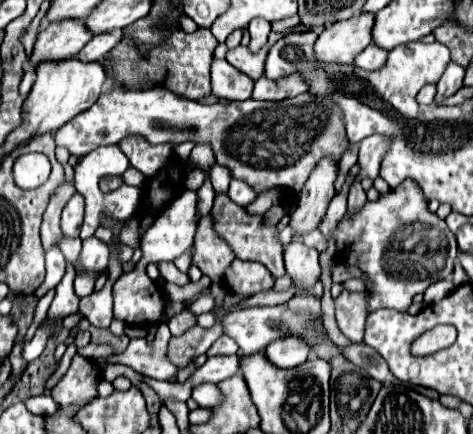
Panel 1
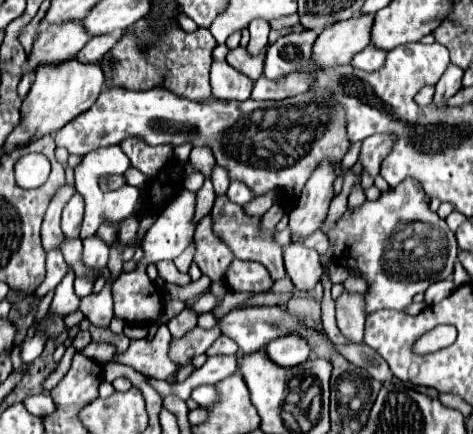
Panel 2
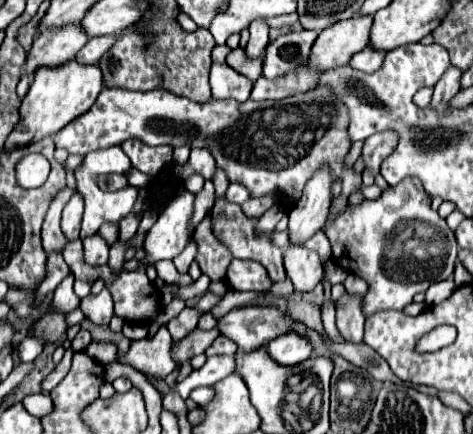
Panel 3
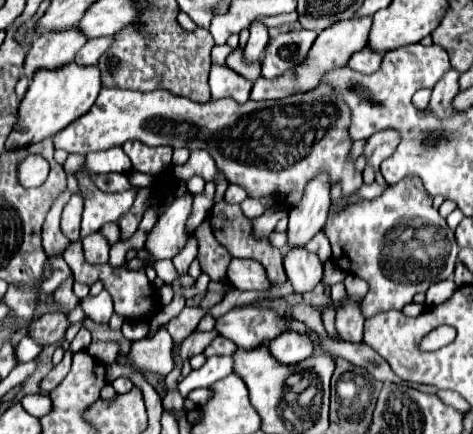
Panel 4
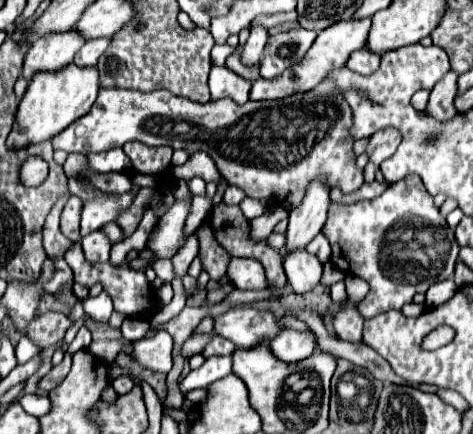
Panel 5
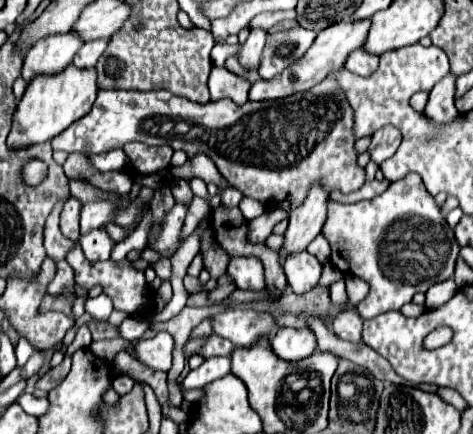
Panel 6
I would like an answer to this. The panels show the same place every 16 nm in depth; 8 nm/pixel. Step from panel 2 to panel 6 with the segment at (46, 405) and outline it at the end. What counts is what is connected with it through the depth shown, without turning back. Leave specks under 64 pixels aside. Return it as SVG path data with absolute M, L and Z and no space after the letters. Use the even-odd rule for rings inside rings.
M22 394L18 398L18 404L22 406L22 410L26 414L32 414L32 416L42 416L48 410L48 400L46 398L34 398L32 394Z

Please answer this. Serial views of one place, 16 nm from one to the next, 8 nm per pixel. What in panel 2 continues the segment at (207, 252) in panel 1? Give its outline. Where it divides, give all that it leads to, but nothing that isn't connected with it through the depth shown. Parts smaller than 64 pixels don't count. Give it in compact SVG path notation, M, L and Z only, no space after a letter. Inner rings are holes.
M204 216L204 220L200 222L200 230L196 230L194 242L196 242L194 262L200 266L202 274L210 276L212 282L220 282L234 256L230 248L226 248L224 242L216 238L216 234L212 232L210 216Z

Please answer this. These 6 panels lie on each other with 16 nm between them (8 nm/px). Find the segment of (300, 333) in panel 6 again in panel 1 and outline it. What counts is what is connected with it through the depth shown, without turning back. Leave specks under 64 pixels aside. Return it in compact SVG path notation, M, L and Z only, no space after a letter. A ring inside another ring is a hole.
M286 336L286 338L274 340L266 348L266 356L278 368L294 368L306 362L308 354L310 354L310 346L298 336Z

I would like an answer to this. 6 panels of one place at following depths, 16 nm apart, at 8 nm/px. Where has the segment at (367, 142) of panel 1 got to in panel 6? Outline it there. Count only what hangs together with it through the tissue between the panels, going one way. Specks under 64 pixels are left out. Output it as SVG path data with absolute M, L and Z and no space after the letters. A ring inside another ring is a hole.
M384 126L374 132L368 152L376 164L382 164L386 158L390 158L398 150L400 142L402 142L400 130L394 126Z

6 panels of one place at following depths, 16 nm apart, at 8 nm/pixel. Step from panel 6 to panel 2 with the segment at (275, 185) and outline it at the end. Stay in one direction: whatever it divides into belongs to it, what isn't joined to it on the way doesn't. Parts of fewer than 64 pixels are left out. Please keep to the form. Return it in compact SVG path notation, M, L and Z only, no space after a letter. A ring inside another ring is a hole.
M110 88L104 90L94 106L76 116L70 124L64 126L64 130L58 130L54 134L56 146L66 148L70 154L86 156L88 152L104 146L114 146L120 144L126 138L142 138L150 146L158 144L170 144L170 146L182 146L190 142L192 146L208 146L216 158L216 164L222 166L230 180L240 180L256 192L256 196L268 194L272 190L278 190L286 202L298 200L300 192L312 176L312 172L320 166L320 160L332 160L336 164L336 176L344 176L342 190L348 196L356 184L360 184L360 176L354 176L352 170L342 170L342 158L350 148L350 140L346 134L346 120L344 120L344 108L336 104L334 96L328 96L328 92L304 92L294 98L284 98L284 100L266 100L266 102L256 102L256 100L246 100L246 102L236 102L236 100L214 100L212 104L200 104L192 102L188 98L180 98L172 94L170 90L164 88L154 88L148 92L134 92L134 90L124 90L124 88Z

